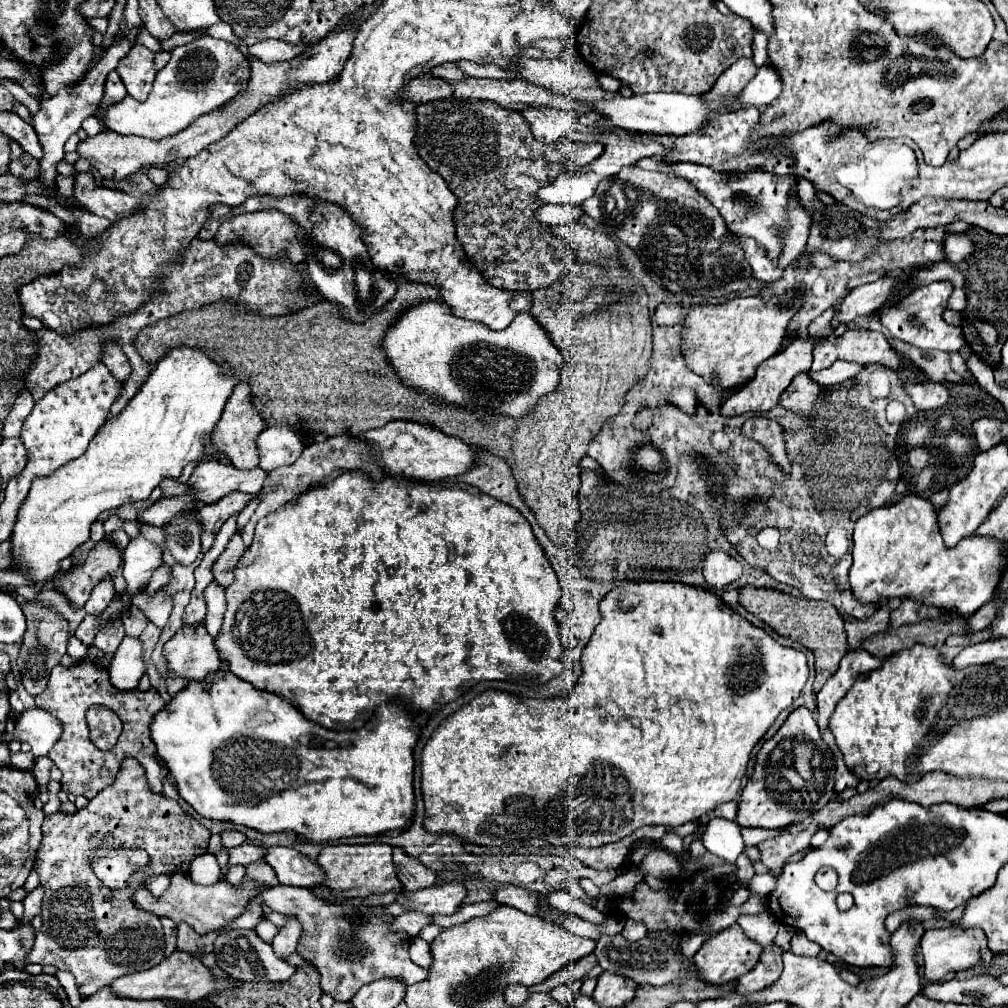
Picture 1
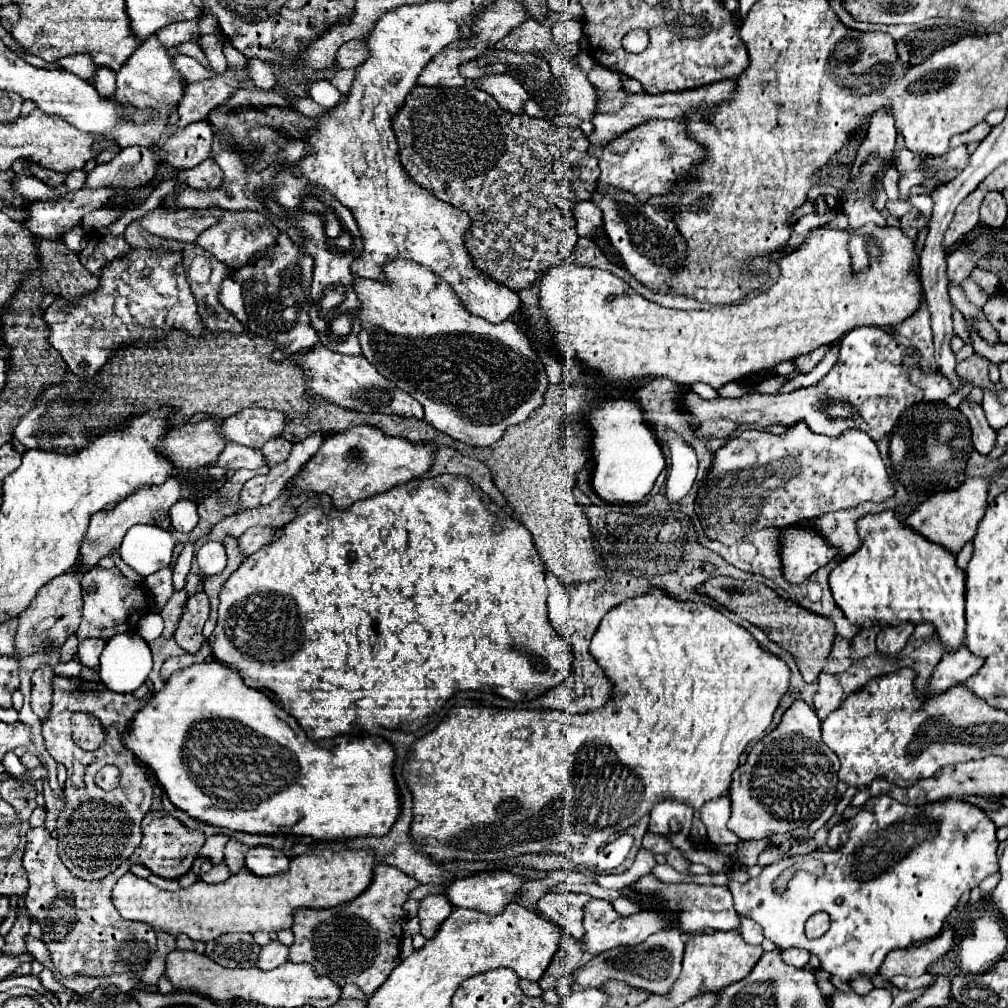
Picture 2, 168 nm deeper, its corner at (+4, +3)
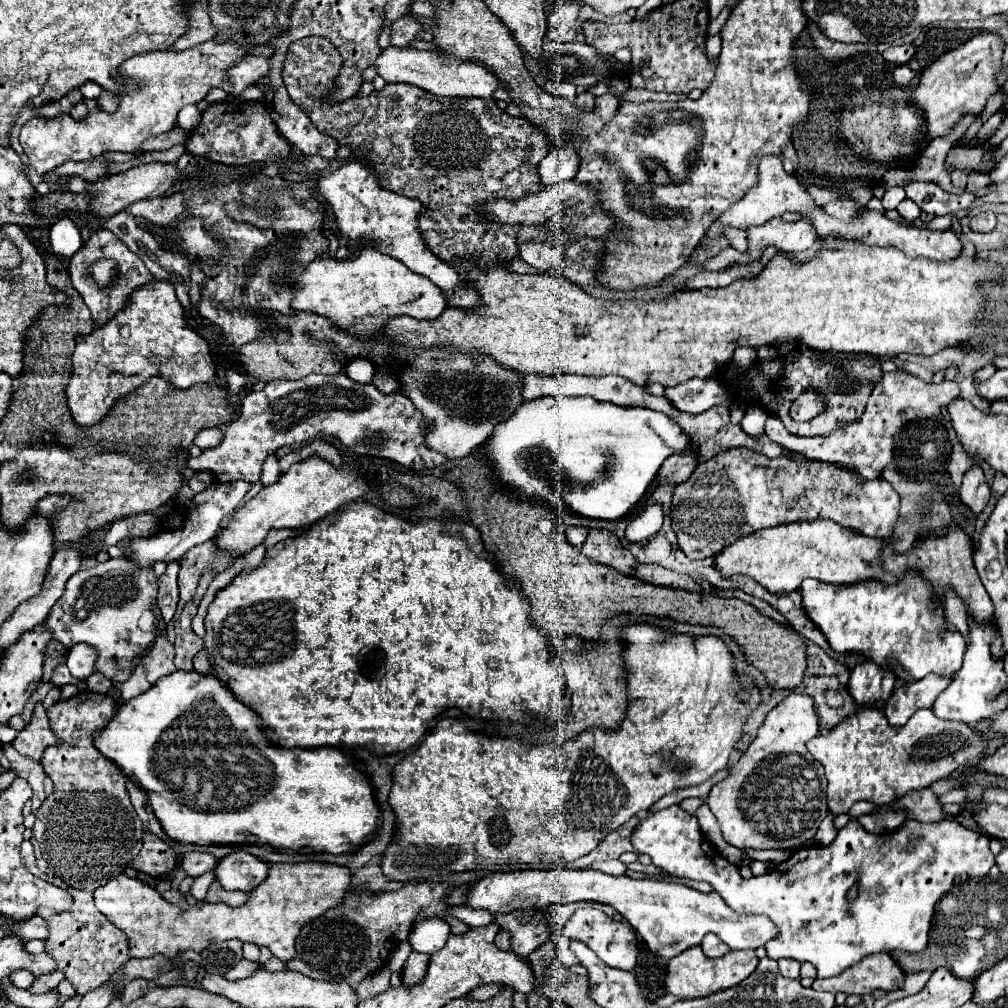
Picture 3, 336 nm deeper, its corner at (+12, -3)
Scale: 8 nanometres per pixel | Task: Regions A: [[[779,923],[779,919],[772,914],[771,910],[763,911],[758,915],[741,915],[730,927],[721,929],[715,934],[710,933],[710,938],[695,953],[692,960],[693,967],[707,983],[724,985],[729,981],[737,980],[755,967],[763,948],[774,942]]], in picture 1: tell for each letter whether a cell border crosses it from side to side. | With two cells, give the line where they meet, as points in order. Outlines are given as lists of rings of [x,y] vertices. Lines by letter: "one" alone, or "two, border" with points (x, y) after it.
A: two, border (737, 922), (750, 938), (764, 946)

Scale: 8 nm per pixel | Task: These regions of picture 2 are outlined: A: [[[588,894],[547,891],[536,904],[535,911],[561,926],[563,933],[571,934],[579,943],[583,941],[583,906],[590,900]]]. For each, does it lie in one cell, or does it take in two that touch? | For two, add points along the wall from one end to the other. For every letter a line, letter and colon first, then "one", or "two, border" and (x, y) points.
A: one

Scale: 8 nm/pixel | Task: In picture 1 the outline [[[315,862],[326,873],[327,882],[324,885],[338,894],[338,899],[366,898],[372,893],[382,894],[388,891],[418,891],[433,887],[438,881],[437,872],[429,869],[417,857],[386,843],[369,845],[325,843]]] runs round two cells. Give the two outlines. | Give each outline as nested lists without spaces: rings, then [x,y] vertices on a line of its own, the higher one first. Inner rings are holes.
[[[325,843],[315,862],[326,873],[327,882],[324,885],[338,894],[338,899],[366,898],[372,893],[403,891],[402,882],[394,868],[393,846],[386,843],[369,845]]]
[[[393,848],[393,860],[403,890],[418,891],[418,889],[433,887],[434,884],[437,884],[437,872],[429,869],[417,857],[408,855],[403,849]]]

